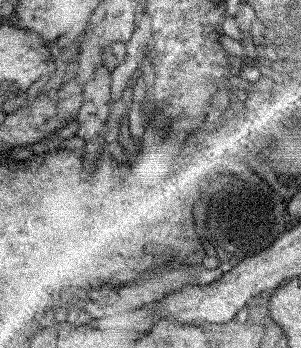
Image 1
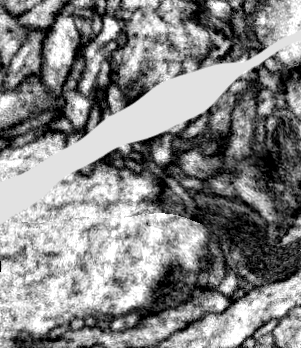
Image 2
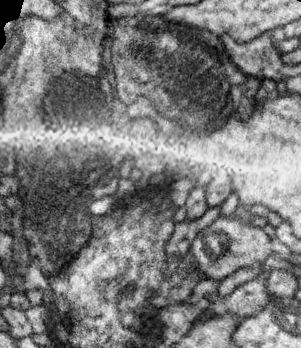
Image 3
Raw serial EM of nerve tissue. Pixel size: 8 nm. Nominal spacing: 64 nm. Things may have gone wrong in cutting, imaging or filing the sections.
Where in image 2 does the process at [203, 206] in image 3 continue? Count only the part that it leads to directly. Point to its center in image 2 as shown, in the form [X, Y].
[77, 108]

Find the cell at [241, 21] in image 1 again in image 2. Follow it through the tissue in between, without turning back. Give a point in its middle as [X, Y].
[237, 0]

